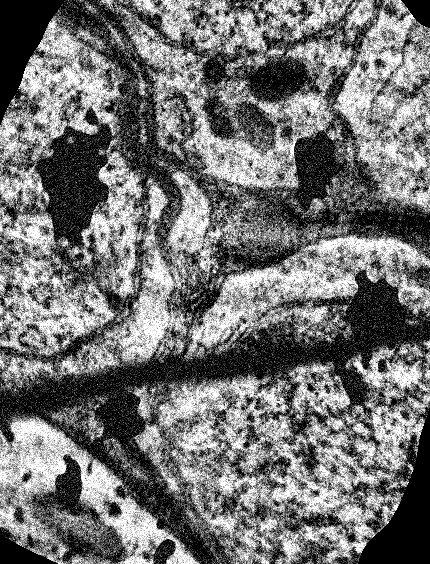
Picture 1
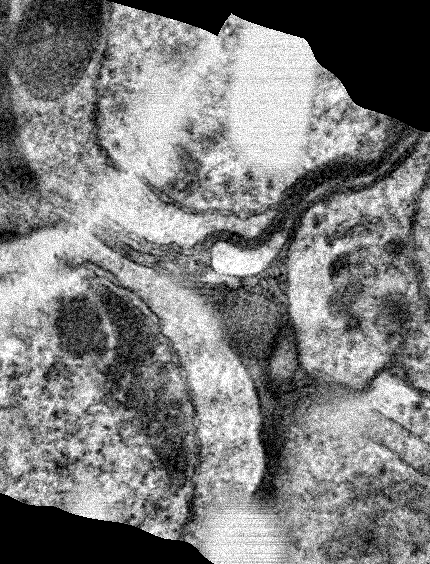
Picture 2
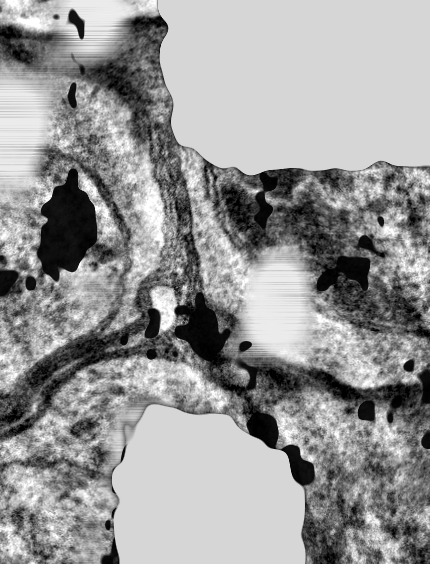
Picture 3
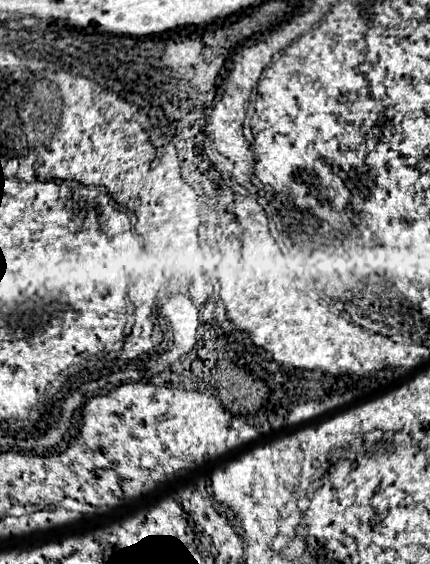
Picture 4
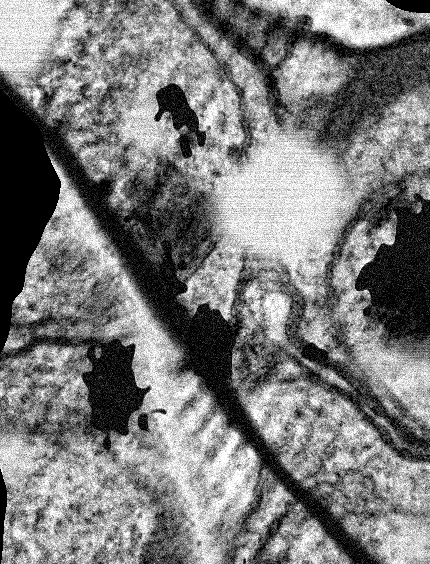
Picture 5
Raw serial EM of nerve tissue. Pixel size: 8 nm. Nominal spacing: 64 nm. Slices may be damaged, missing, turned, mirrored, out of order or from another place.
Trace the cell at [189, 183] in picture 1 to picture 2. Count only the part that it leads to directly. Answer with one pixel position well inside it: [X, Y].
[226, 257]

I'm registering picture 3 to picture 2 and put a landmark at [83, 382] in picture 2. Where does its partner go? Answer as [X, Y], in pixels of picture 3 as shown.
[329, 193]

